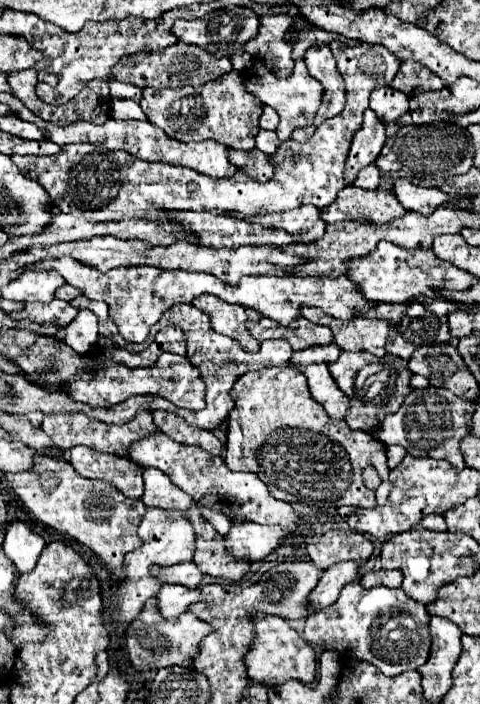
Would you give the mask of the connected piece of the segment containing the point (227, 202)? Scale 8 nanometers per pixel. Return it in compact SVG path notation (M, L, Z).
M334 40L330 48L338 62L340 74L346 80L346 106L338 116L324 120L308 142L298 144L292 138L284 140L278 152L272 156L276 162L276 178L266 184L254 182L240 170L230 178L210 178L190 168L152 164L146 160L138 160L128 152L96 148L94 144L68 144L62 146L60 154L56 156L14 154L12 162L24 176L40 182L46 188L60 212L84 212L94 216L98 222L116 220L122 216L142 216L154 210L206 210L218 214L238 212L240 216L258 216L264 212L286 212L304 204L324 208L332 204L336 200L336 194L344 188L344 162L350 150L350 140L354 132L362 126L362 112L368 108L370 92L380 84L390 84L394 72L398 70L398 60L384 46L336 46Z

